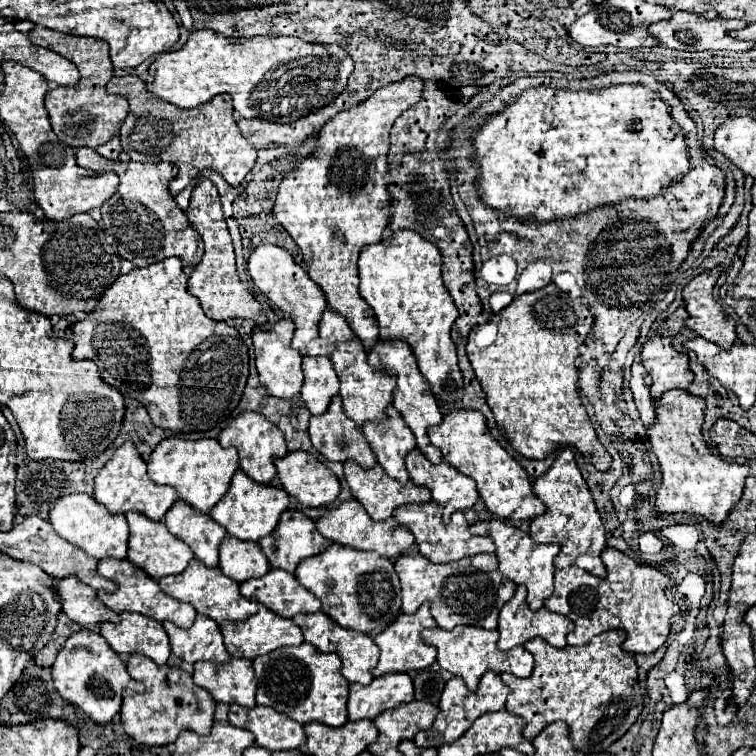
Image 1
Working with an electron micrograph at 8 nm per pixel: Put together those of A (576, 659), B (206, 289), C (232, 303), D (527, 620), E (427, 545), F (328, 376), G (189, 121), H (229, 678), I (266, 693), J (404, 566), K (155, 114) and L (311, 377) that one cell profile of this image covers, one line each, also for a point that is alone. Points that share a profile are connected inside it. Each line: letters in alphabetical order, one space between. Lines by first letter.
A
B C
D
E
F L
G K
H
I
J

